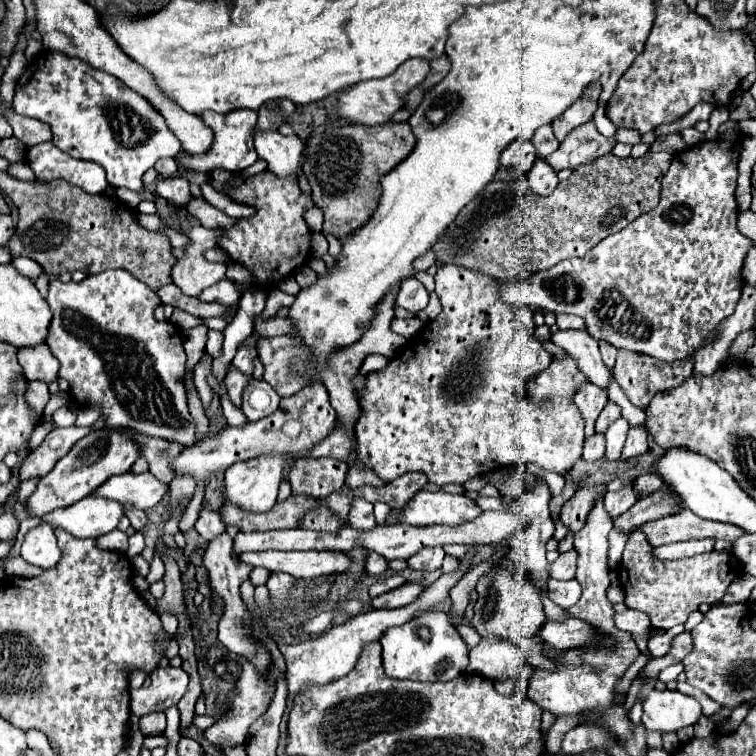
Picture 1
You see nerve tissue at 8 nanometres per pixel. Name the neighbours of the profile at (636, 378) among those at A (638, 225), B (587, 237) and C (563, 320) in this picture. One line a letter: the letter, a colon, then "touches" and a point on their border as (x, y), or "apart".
A: touches (653, 357)
B: apart
C: apart

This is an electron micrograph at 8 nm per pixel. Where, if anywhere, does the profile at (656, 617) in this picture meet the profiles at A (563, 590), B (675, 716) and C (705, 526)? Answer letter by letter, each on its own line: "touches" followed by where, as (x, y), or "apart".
A: apart
B: apart
C: touches (645, 537)

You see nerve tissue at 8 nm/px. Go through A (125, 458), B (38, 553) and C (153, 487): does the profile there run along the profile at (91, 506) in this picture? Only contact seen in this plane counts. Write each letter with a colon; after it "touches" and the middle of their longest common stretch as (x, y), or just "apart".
A: touches (68, 505)
B: touches (48, 524)
C: touches (111, 499)

